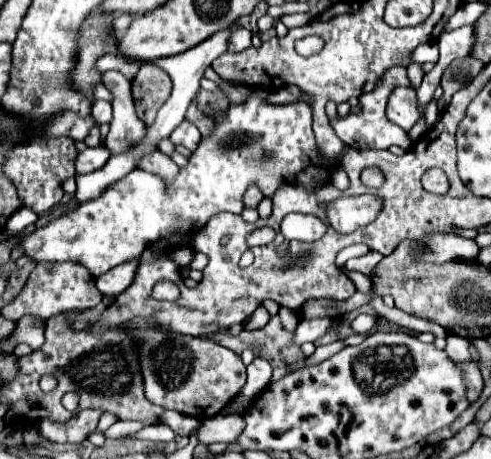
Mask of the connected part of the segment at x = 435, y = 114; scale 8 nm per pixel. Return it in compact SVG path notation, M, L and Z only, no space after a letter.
M433 98L432 101L427 105L425 111L426 123L429 129L438 123L440 116L441 115L437 107L436 100Z

